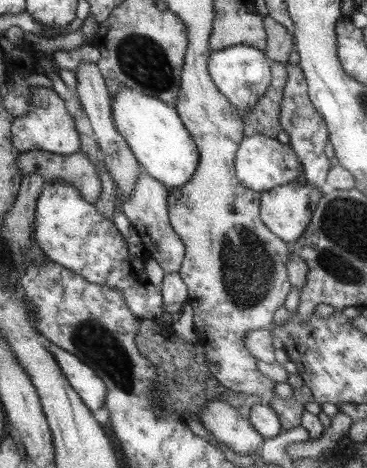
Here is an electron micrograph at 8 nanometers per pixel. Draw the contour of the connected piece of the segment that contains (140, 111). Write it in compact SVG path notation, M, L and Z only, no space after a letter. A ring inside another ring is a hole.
M124 85L111 95L111 98L114 125L120 135L124 136L143 170L168 189L184 187L186 183L190 183L198 167L200 155L178 108L170 107L158 96L148 95Z

